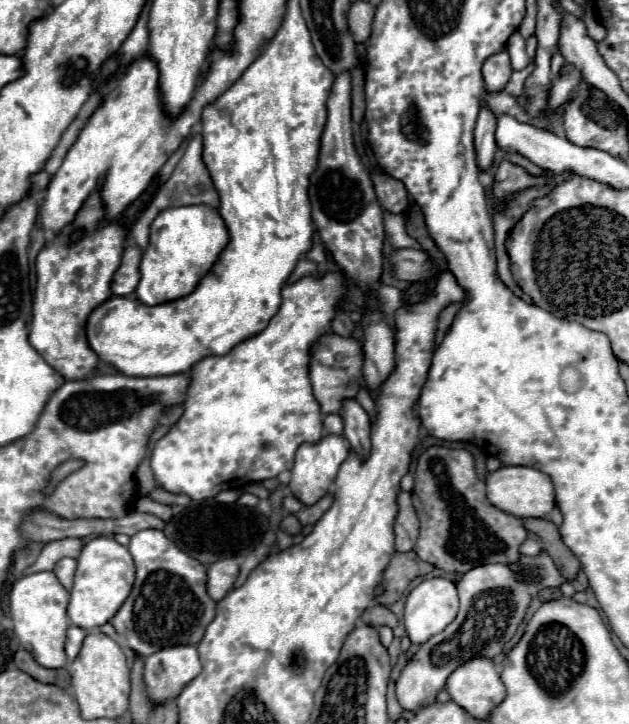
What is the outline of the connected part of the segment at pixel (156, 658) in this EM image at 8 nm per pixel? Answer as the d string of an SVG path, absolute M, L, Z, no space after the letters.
M179 644L167 646L145 658L147 696L153 702L177 698L181 688L201 672L197 646Z

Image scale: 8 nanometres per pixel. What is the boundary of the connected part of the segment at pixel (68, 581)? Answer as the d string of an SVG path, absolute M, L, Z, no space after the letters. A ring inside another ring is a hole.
M61 558L57 564L55 564L55 574L57 578L61 580L61 584L71 590L73 586L73 574L75 574L75 566L77 566L77 560L75 558Z

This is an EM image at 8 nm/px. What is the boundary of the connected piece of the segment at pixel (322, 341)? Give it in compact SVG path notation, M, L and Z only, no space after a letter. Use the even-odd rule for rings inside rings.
M327 334L319 338L311 352L311 384L323 414L341 412L343 402L357 396L363 386L363 344L355 338L341 338L337 334Z

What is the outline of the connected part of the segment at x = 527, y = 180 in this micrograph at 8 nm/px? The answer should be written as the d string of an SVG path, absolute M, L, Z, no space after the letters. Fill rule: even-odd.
M501 162L497 172L495 172L495 186L493 186L493 194L497 198L509 198L511 194L529 188L533 184L543 184L543 178L533 178L529 176L523 168L513 166L511 162Z

